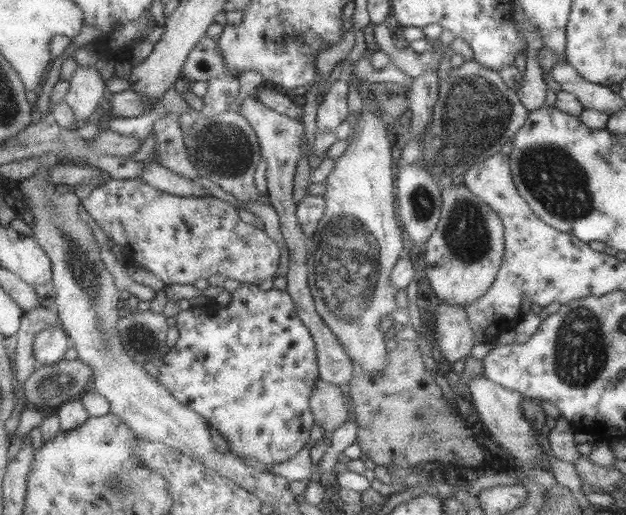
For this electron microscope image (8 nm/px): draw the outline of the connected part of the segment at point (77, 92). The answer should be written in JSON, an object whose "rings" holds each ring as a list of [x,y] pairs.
{"rings":[[[95,66],[77,67],[70,82],[70,88],[64,97],[73,108],[77,119],[87,119],[99,110],[105,102],[105,79]]]}

